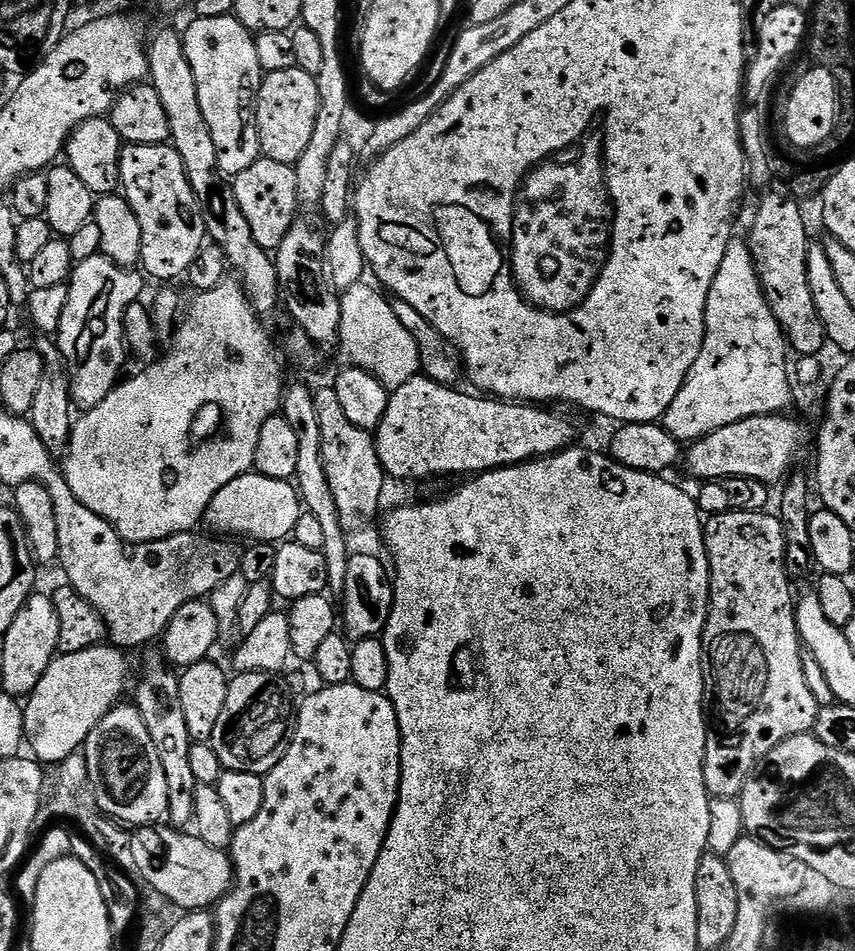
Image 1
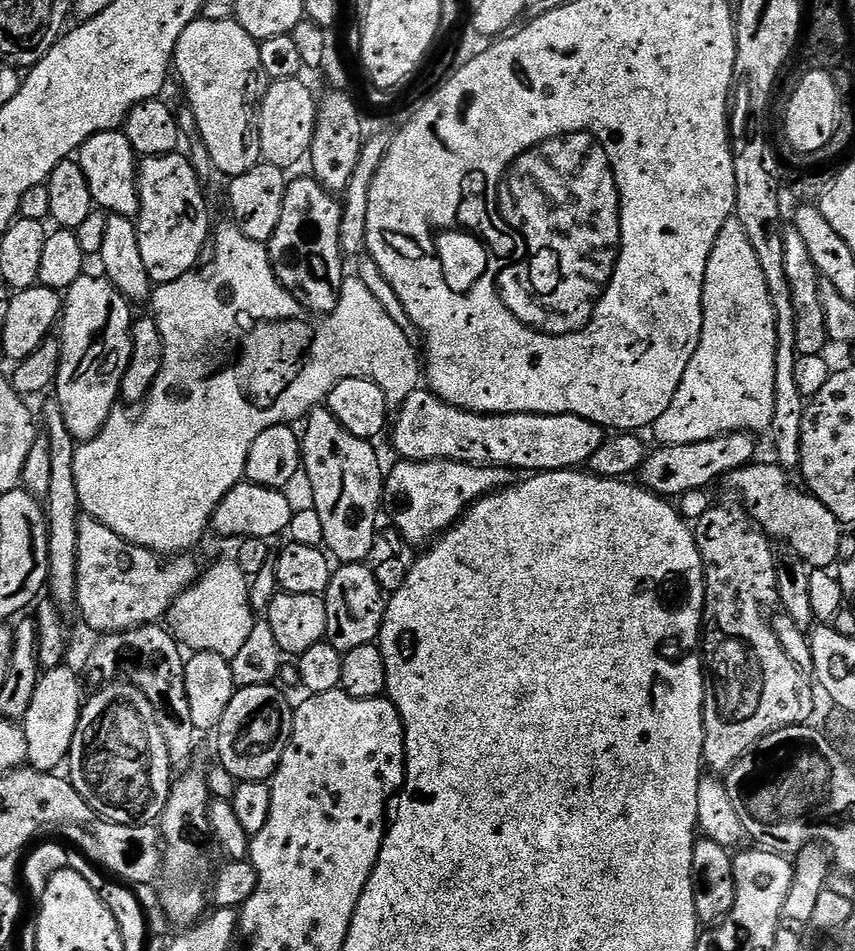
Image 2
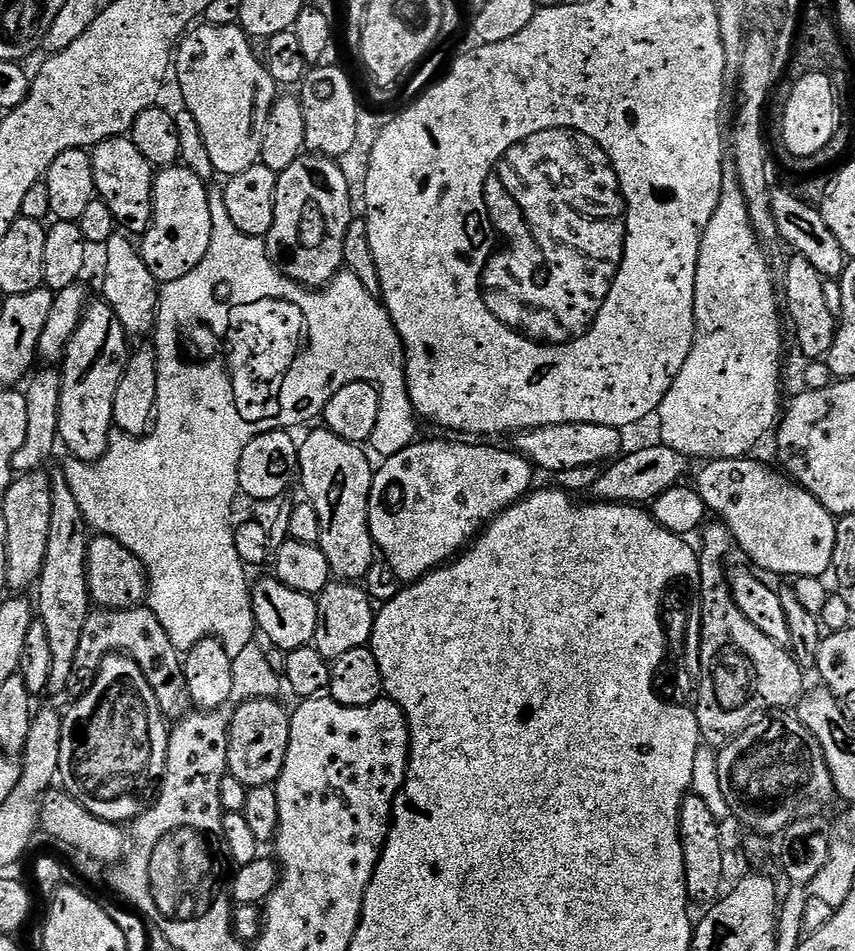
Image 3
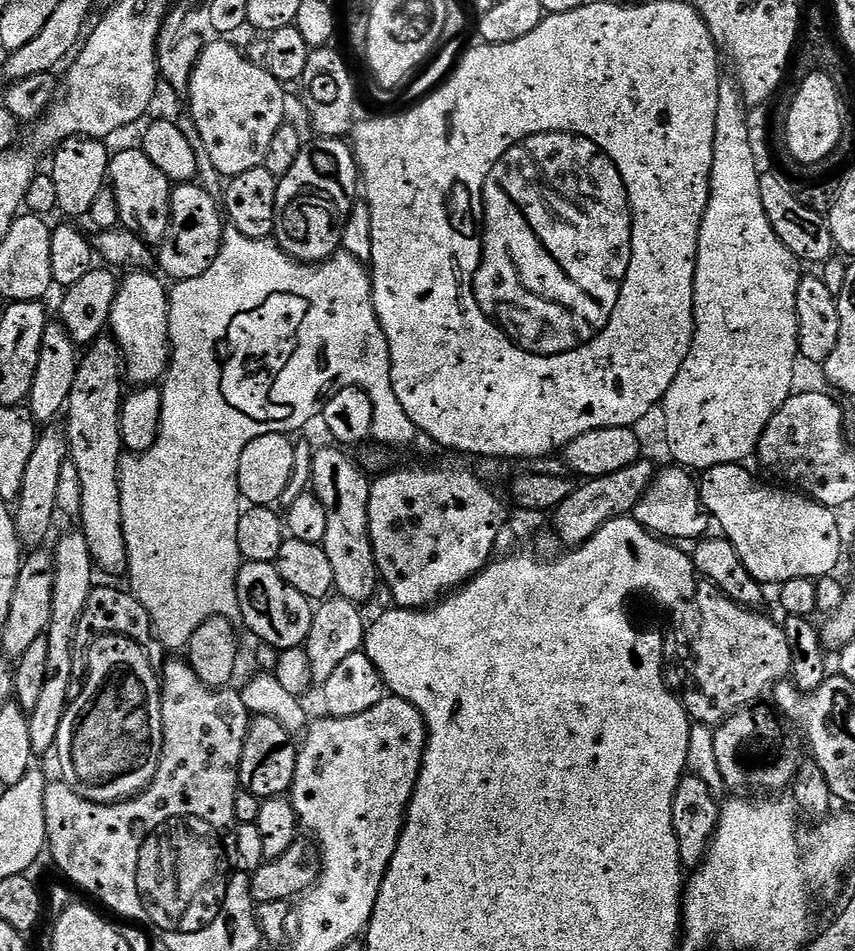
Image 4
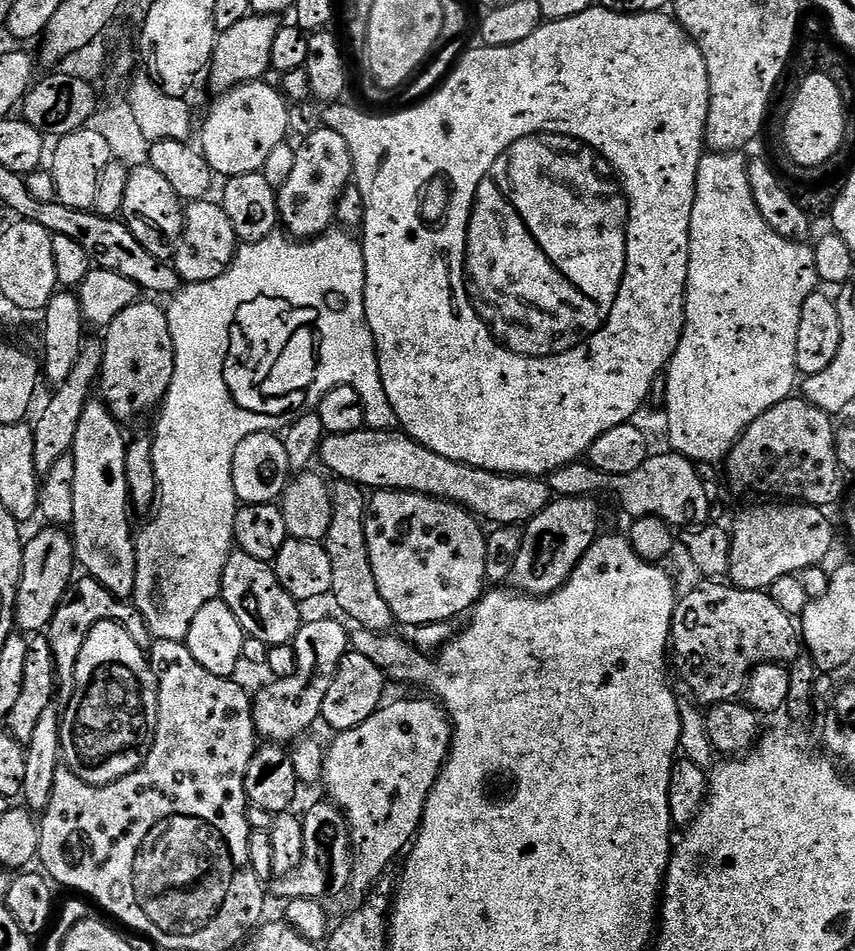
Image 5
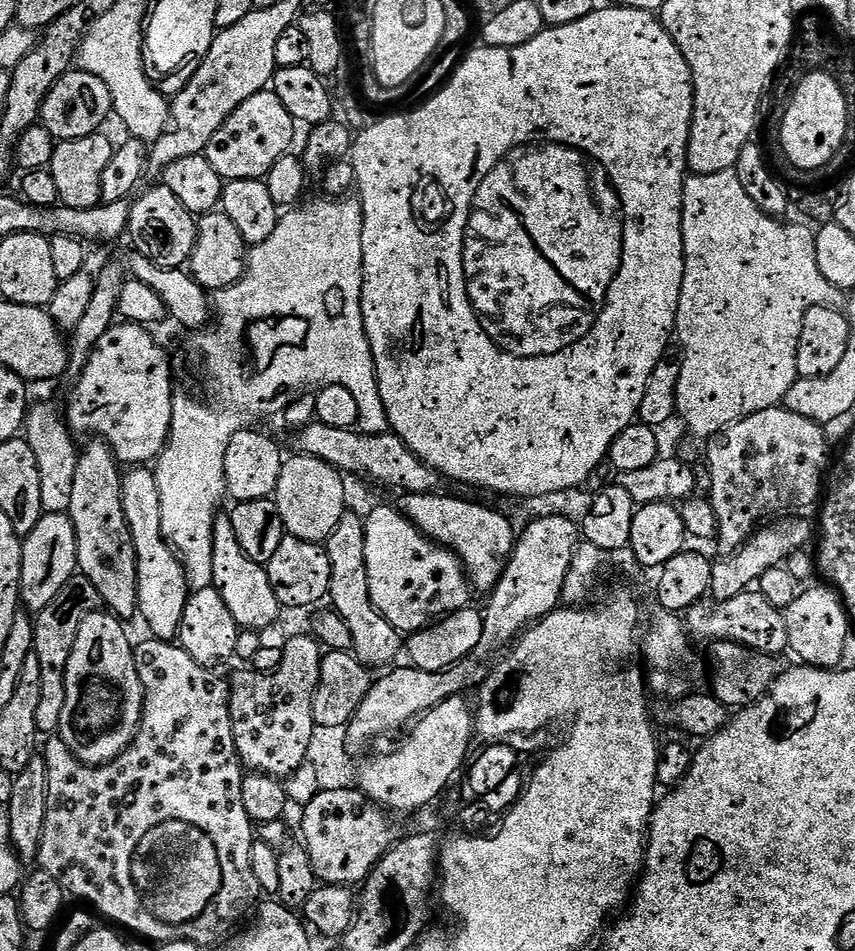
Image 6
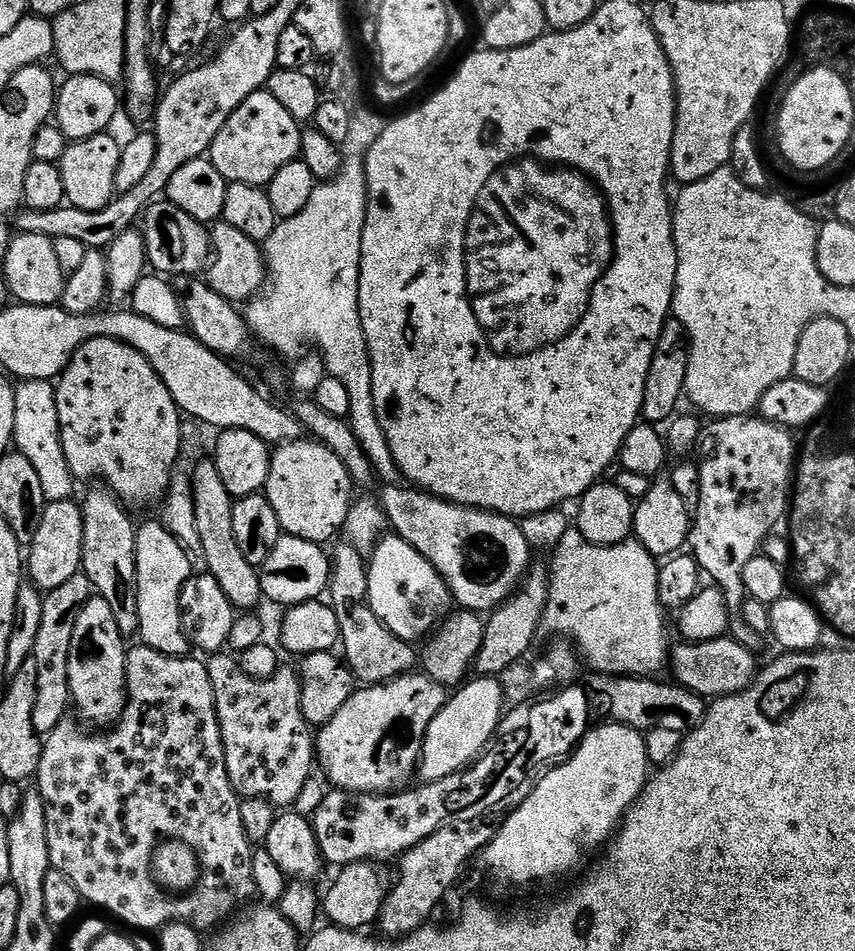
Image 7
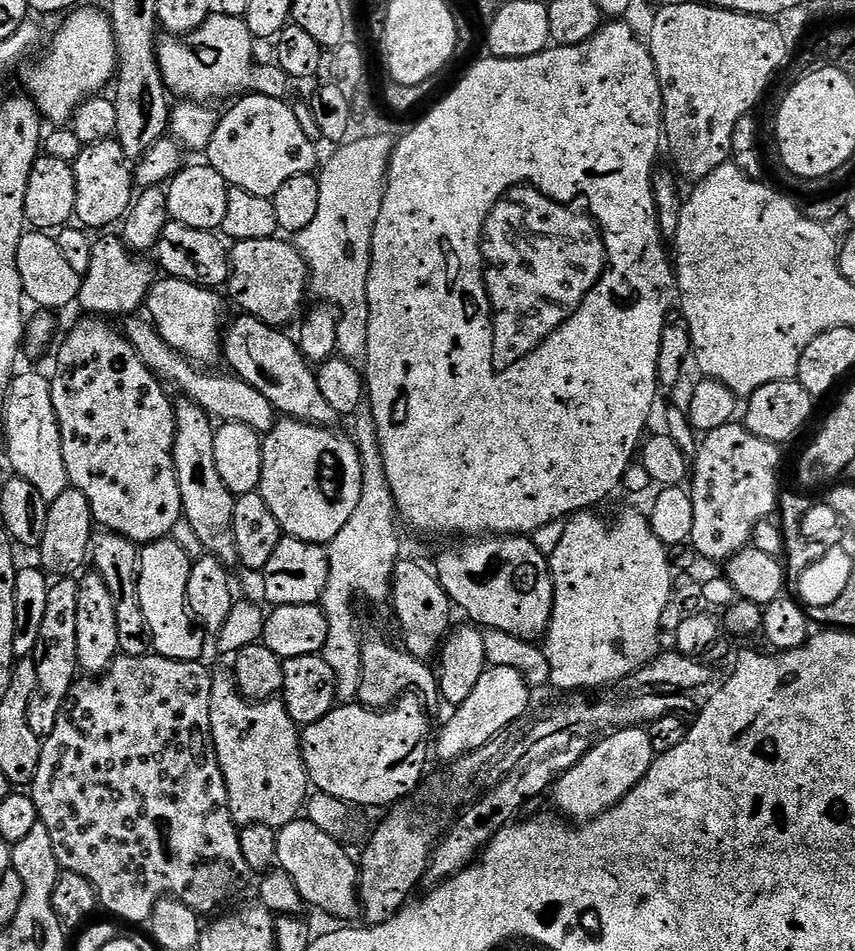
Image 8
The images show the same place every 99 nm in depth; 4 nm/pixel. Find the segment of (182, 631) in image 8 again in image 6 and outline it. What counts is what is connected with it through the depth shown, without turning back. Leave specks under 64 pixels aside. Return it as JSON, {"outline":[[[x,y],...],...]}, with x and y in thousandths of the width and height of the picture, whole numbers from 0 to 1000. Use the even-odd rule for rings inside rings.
{"outline":[[[157,490],[142,502],[144,539],[158,571],[159,598],[163,601],[163,649],[173,656],[184,673],[202,674],[209,668],[222,615],[214,590],[189,562],[189,530],[185,507],[179,493]]]}

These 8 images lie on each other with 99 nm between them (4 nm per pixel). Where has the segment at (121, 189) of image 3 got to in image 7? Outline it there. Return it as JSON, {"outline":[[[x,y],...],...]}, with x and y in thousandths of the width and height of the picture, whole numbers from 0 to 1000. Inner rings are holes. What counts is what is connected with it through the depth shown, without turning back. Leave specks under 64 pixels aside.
{"outline":[[[195,212],[177,215],[166,228],[166,243],[174,279],[184,287],[196,292],[207,290],[233,291],[244,281],[249,268],[248,249],[244,241],[233,236],[218,221],[208,221],[208,217]]]}

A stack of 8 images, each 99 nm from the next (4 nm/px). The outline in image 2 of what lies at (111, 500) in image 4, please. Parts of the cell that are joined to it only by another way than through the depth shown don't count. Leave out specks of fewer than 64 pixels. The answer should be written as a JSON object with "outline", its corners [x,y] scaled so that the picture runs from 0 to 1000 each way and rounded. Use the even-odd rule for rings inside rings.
{"outline":[[[99,288],[77,305],[73,315],[73,335],[68,341],[70,384],[63,405],[63,421],[69,425],[77,450],[89,465],[109,463],[124,448],[131,430],[137,428],[140,403],[153,376],[153,346],[156,321],[120,289]]]}

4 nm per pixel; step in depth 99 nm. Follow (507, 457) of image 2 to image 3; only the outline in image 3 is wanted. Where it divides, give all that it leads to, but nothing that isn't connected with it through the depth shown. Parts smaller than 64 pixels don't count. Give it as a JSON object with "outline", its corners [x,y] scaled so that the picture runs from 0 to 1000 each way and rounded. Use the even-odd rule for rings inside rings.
{"outline":[[[654,446],[637,450],[621,450],[602,460],[602,474],[614,481],[634,497],[649,498],[671,494],[671,490],[703,490],[722,483],[729,476],[727,456],[724,450],[698,446]]]}

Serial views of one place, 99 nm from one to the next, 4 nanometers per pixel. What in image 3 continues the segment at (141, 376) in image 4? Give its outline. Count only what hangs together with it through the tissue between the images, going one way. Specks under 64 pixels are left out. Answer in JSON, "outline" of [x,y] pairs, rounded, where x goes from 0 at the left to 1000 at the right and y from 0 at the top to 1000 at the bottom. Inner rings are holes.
{"outline":[[[137,246],[126,251],[120,258],[122,269],[122,307],[119,314],[123,315],[138,330],[138,339],[143,339],[145,348],[151,354],[168,353],[179,348],[182,343],[182,325],[187,322],[187,309],[185,297],[175,284],[171,284],[171,275],[164,269],[163,260],[153,257],[151,249]]]}

